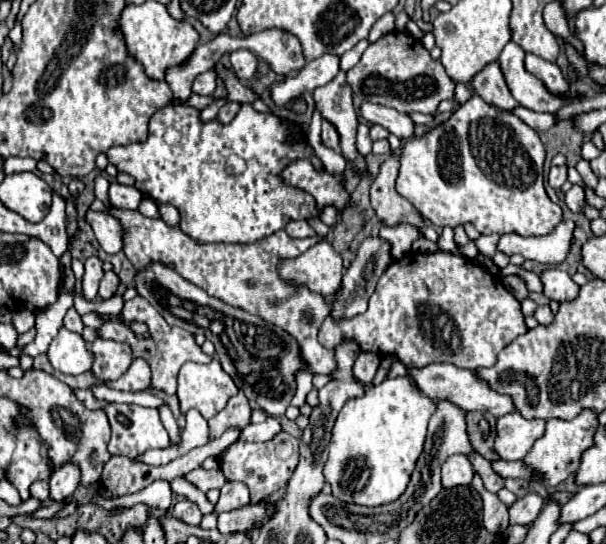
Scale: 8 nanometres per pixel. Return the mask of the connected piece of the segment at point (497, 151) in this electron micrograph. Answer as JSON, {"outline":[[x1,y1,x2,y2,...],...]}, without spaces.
{"outline":[[473,95,465,105,429,133,411,137,399,153,399,175,395,189,401,197,411,201,415,209,433,225,457,227,473,223,481,235,491,233,517,233,517,235,547,235,561,223,561,207,555,205,543,187,543,161,545,149,535,129,515,117,511,111,501,111]]}

